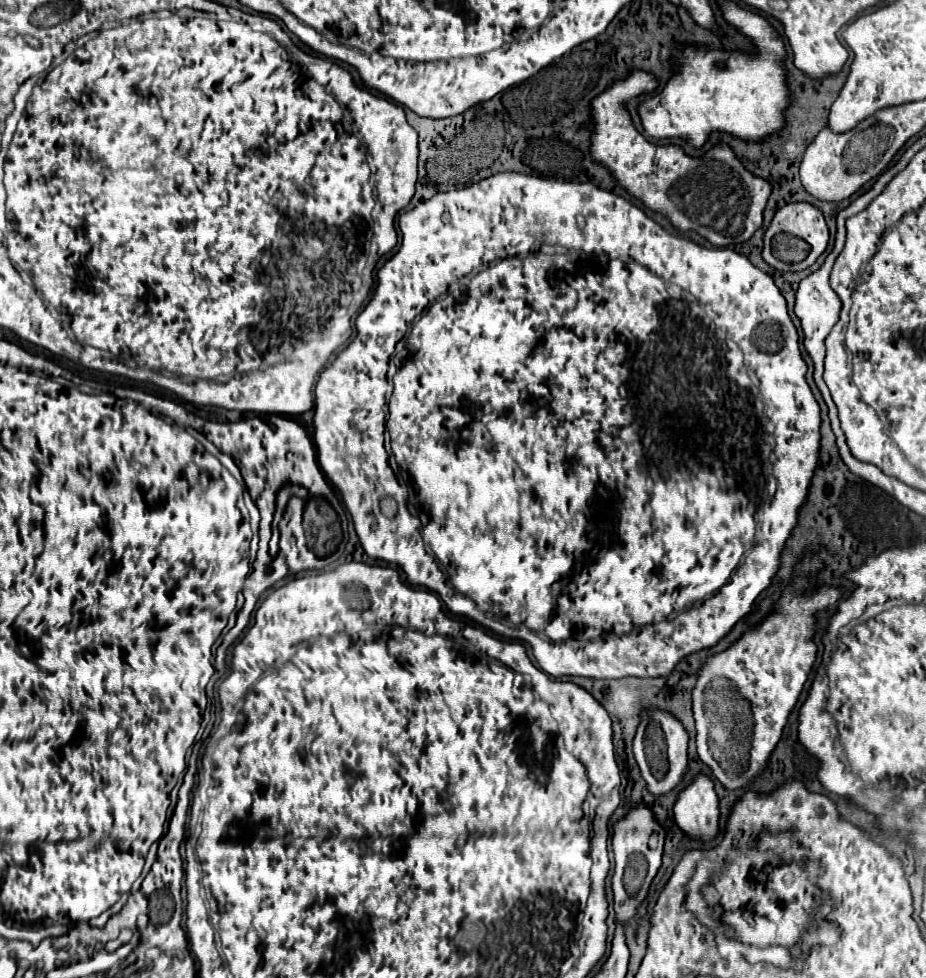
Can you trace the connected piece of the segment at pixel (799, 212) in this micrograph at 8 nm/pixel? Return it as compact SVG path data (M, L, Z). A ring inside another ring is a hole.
M793 201L775 213L769 229L765 231L763 241L765 241L763 259L769 265L773 265L779 271L801 271L801 269L813 265L815 259L825 251L827 241L829 241L829 229L827 229L823 211L819 207L815 207L813 203L807 203L807 201ZM783 231L797 235L811 245L811 251L805 261L785 263L785 261L779 261L777 257L773 257L771 239L773 239L773 235L783 233Z

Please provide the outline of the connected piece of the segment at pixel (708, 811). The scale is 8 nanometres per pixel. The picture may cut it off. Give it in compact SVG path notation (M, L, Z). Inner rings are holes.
M697 773L693 781L683 787L673 805L675 823L691 837L711 841L719 829L719 807L713 779Z

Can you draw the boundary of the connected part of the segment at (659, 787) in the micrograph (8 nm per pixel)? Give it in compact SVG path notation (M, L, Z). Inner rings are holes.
M649 707L651 717L661 723L665 739L667 739L667 755L669 755L669 771L665 773L663 779L655 779L653 775L643 771L643 779L647 783L647 789L661 797L667 791L671 791L683 777L685 769L687 769L687 731L683 729L681 721L677 721L675 717L671 717L671 713L663 711L663 709L651 709Z

